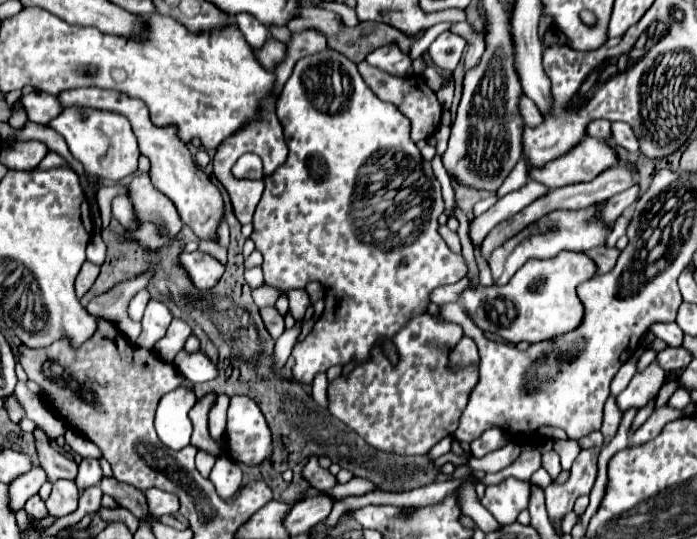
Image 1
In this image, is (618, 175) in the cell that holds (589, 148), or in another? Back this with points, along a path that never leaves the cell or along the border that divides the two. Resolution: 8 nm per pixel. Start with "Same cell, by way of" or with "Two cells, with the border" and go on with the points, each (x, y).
Two cells, with the border (550, 190), (556, 190), (571, 184), (590, 182), (599, 176), (601, 172), (612, 168), (618, 163)

